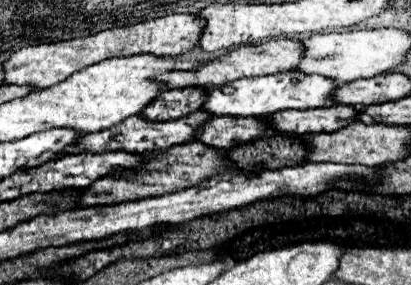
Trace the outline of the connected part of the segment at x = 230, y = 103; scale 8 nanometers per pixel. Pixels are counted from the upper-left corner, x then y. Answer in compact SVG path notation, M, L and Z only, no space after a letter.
M280 72L258 78L242 78L220 88L212 88L206 94L206 100L200 110L212 112L214 116L268 116L278 110L306 110L332 104L332 94L336 90L336 82L324 76L308 76L302 72Z

